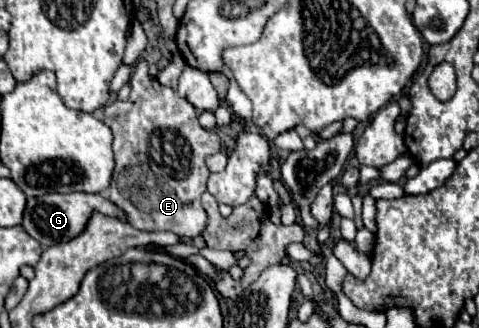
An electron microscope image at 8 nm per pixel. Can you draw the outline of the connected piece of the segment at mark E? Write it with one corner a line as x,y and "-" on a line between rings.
139,61
131,75
131,95
127,101
113,101
103,109
103,123
113,131
115,173
107,197
125,213
127,223
143,231
173,231
179,237
197,237
207,225
207,213
201,207
201,195
207,191
205,183
209,169
205,155
221,149
219,135
199,125
197,111
177,91
163,87
147,71
147,61

